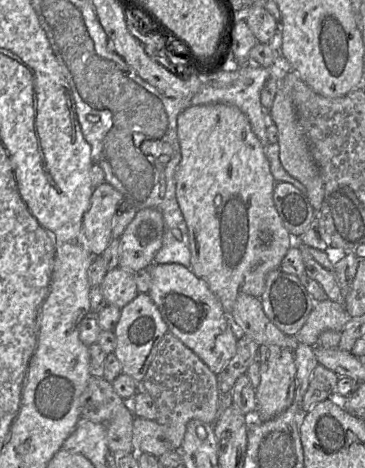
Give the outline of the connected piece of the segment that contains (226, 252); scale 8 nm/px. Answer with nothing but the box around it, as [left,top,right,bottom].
[175,103,296,319]

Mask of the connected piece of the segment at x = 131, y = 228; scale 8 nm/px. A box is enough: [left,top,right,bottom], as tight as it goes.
[118,208,164,273]

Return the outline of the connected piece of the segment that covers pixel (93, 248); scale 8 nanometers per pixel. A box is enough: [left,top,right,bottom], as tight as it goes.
[82,182,123,256]

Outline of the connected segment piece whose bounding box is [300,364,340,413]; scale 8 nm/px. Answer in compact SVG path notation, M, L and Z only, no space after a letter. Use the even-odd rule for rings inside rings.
M318 364L310 377L309 386L303 397L300 410L307 413L317 403L327 398L334 398L334 390L339 378L335 372Z

